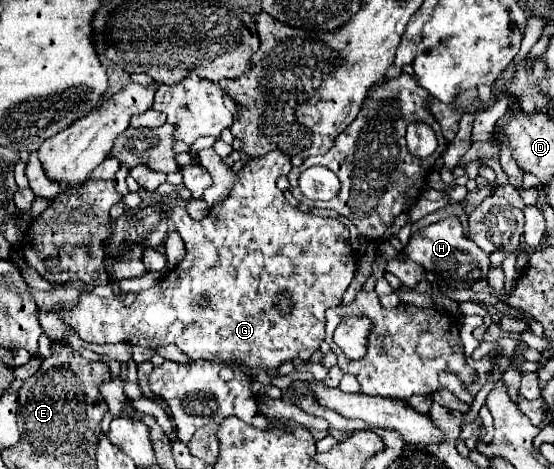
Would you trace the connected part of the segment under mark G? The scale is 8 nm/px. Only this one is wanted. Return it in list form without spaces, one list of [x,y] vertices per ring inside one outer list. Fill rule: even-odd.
[[[273,150],[273,152],[267,152],[265,156],[261,158],[255,158],[255,160],[249,160],[239,176],[237,176],[237,182],[235,186],[231,188],[231,194],[229,198],[225,198],[223,202],[215,204],[209,214],[203,218],[203,220],[193,220],[187,210],[183,206],[175,206],[173,212],[171,212],[171,220],[175,224],[175,230],[181,234],[183,242],[185,242],[185,258],[173,268],[173,272],[167,272],[165,278],[149,288],[149,290],[143,290],[139,292],[137,300],[131,304],[131,306],[125,306],[123,304],[123,292],[117,292],[113,298],[99,298],[95,296],[93,292],[81,292],[73,286],[67,286],[67,288],[57,288],[57,290],[49,290],[49,292],[41,292],[41,290],[29,290],[31,298],[35,300],[35,304],[41,308],[41,310],[47,310],[47,312],[55,312],[67,326],[71,326],[79,338],[87,344],[117,344],[117,342],[125,342],[125,344],[139,344],[139,346],[147,346],[147,348],[159,348],[159,346],[167,346],[167,344],[177,344],[183,352],[187,352],[193,360],[215,360],[215,362],[225,362],[225,364],[235,364],[235,366],[247,366],[247,368],[259,368],[263,372],[267,372],[267,376],[275,378],[279,376],[279,366],[285,362],[285,360],[295,360],[295,358],[301,358],[301,360],[309,360],[313,356],[313,352],[319,350],[321,342],[323,342],[323,330],[325,330],[325,310],[327,308],[335,308],[339,306],[341,302],[341,294],[349,288],[349,284],[353,282],[355,278],[355,272],[357,272],[357,258],[353,256],[353,248],[349,244],[349,230],[335,218],[317,218],[313,214],[305,214],[301,212],[299,208],[291,206],[285,198],[285,194],[277,188],[277,180],[283,176],[283,174],[289,174],[291,172],[291,160],[289,156],[285,156],[281,150]],[[281,294],[287,294],[291,298],[291,308],[289,312],[281,310],[277,300]]]

